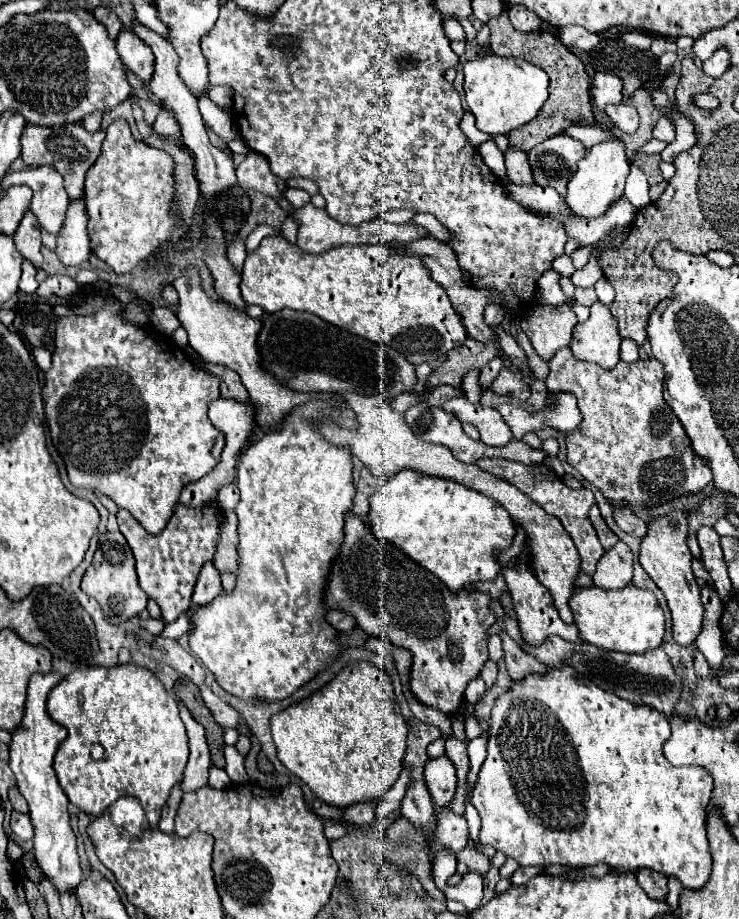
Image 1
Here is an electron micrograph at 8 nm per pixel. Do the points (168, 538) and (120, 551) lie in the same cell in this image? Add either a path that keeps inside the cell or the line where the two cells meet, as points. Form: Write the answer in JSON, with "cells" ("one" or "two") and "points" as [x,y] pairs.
{"cells":"two","points":[[120,529],[134,555],[135,569],[140,586],[147,593],[149,599]]}

